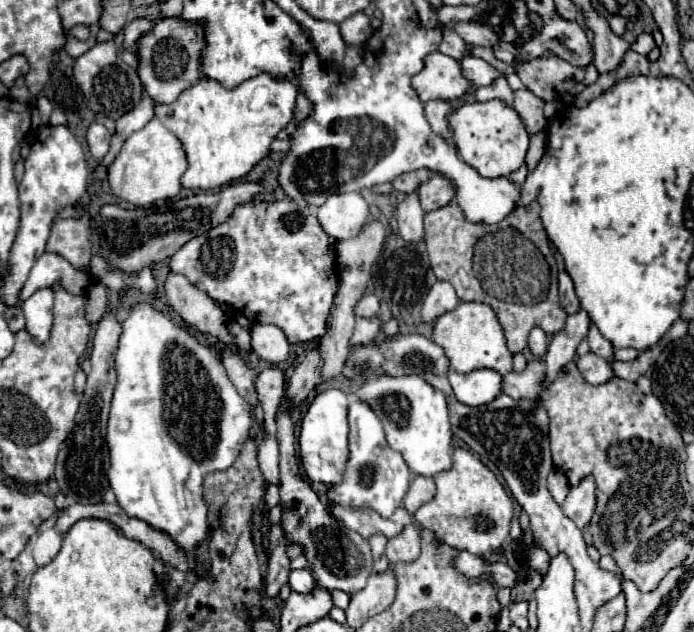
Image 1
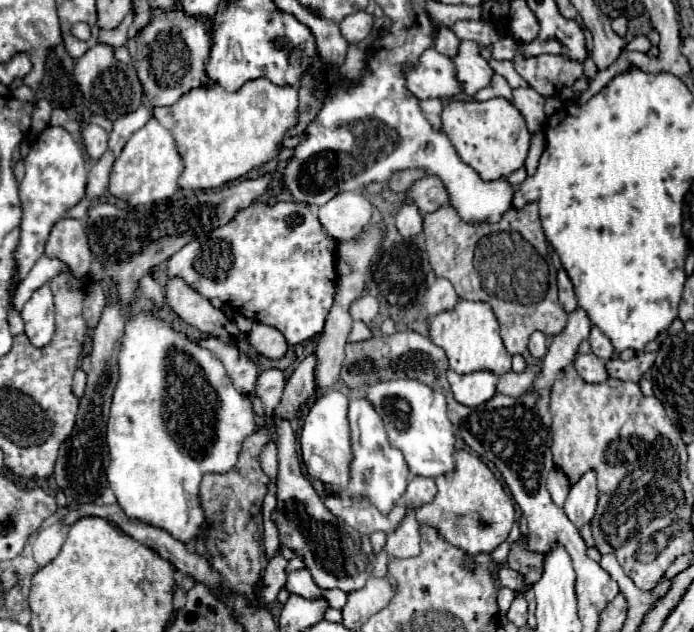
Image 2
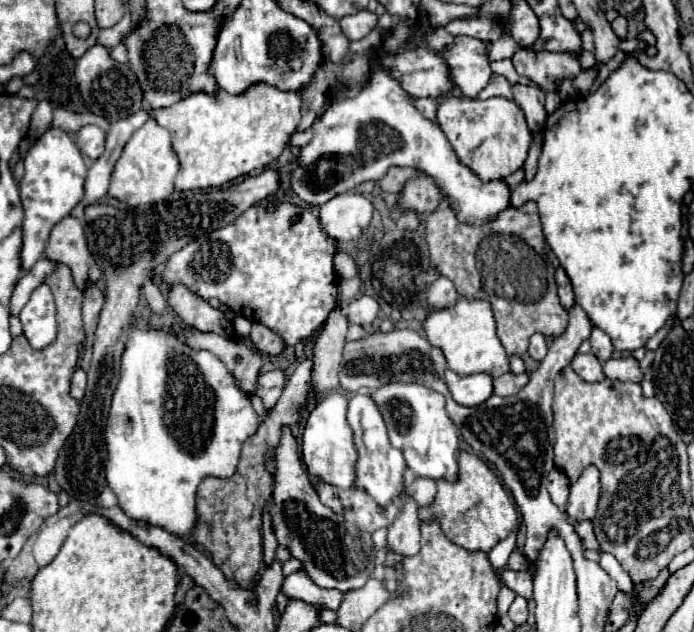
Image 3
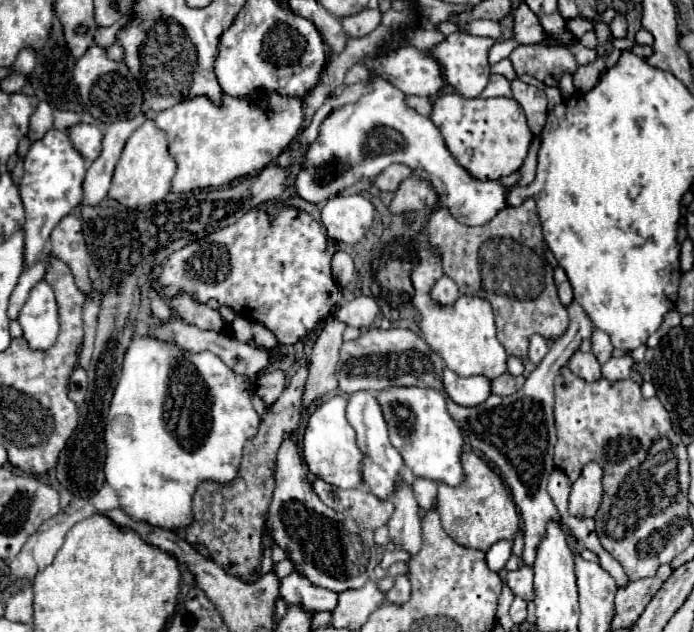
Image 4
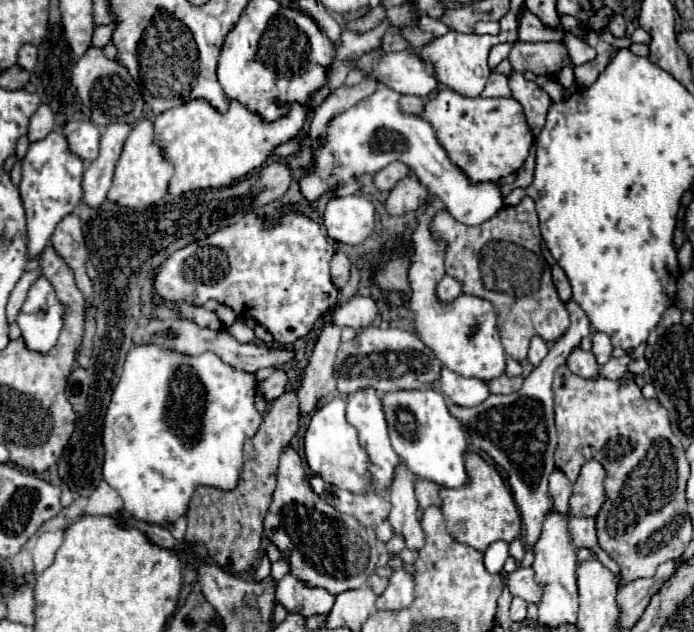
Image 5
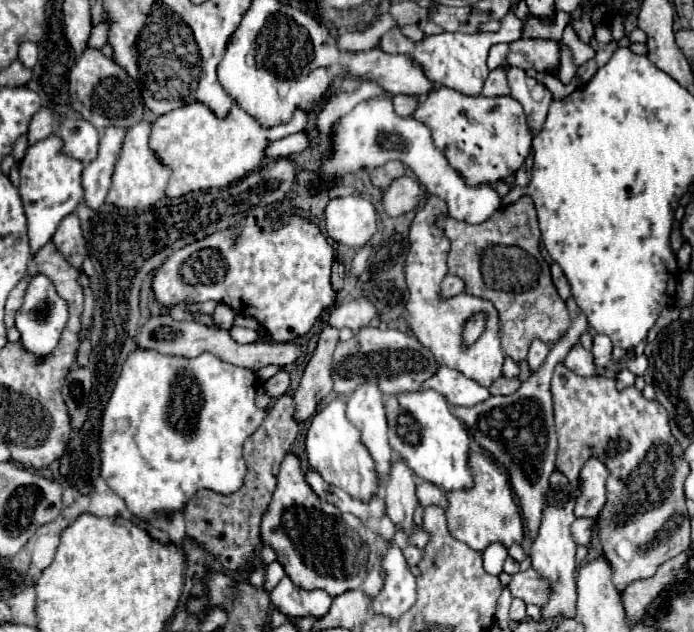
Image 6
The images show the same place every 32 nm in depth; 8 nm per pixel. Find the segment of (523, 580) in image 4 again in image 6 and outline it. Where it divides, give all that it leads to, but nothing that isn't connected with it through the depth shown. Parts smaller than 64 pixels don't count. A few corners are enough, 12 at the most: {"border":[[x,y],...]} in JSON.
{"border":[[534,568],[514,574],[508,590],[526,604],[544,606],[548,578]]}

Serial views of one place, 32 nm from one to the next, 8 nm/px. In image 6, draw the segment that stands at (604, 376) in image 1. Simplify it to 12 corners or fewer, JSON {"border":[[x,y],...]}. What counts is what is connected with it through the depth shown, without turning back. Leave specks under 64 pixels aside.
{"border":[[580,342],[564,358],[578,376],[596,376],[594,356]]}

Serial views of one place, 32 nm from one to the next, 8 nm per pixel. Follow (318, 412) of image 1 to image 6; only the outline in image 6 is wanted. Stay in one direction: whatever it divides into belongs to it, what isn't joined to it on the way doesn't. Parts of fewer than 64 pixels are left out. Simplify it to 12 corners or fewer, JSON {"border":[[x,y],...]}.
{"border":[[332,400],[306,434],[310,466],[368,504],[376,464]]}

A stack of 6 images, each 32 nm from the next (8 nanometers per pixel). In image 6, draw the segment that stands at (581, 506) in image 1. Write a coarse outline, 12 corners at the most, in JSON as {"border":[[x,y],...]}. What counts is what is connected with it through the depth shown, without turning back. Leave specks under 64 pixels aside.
{"border":[[590,458],[574,514],[596,518],[606,502],[608,468]]}

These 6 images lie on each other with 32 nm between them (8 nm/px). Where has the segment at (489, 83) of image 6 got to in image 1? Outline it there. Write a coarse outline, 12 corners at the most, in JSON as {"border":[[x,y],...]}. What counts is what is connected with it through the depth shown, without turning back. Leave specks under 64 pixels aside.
{"border":[[496,78],[490,86],[478,88],[474,98],[488,102],[500,98],[512,104],[512,88],[506,78]]}

